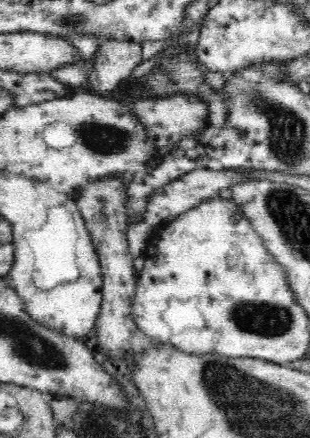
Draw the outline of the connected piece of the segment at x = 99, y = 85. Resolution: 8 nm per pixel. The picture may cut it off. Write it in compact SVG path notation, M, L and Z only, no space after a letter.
M105 37L95 53L95 61L89 72L88 90L97 95L115 90L141 61L139 41Z

